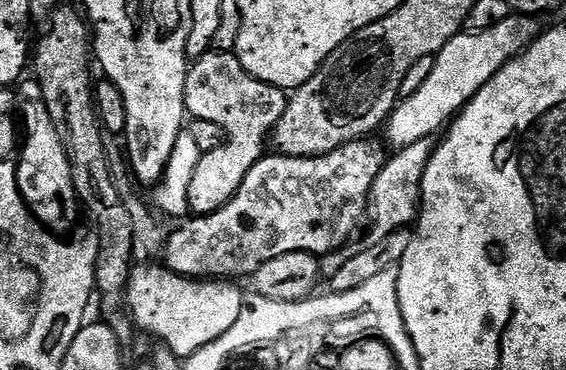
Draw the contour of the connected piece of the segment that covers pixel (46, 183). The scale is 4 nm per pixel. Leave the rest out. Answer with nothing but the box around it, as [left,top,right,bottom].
[16,79,73,231]

